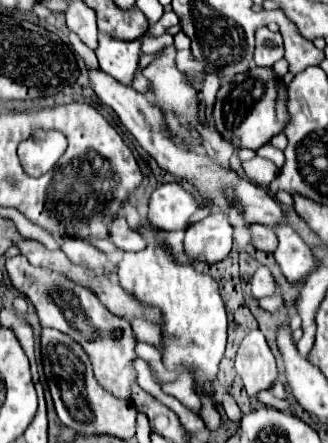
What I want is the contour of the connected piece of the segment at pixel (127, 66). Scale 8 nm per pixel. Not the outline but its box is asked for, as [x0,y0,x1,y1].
[95,32,141,84]

